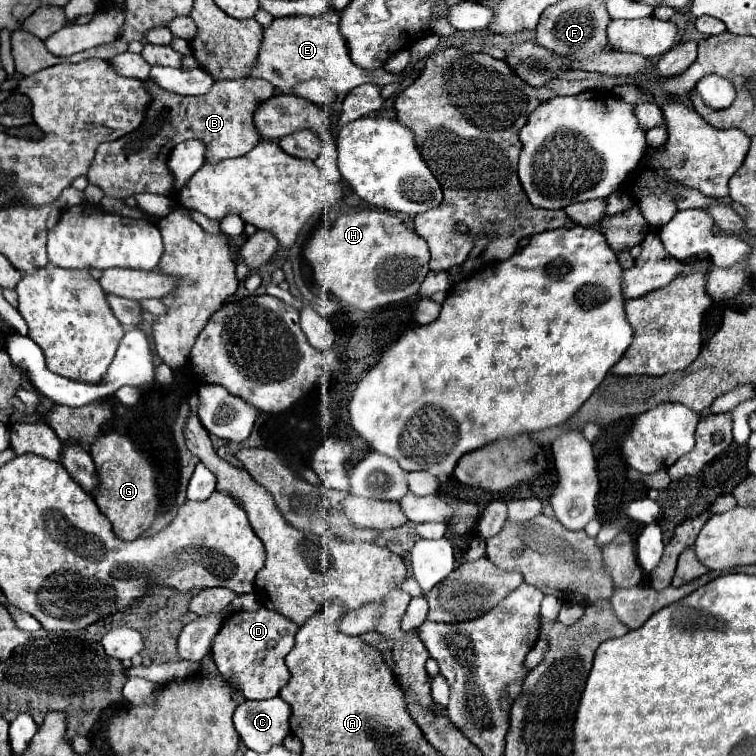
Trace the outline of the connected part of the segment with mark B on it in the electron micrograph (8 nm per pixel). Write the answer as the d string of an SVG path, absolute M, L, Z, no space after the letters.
M244 77L217 80L206 95L198 97L168 93L158 85L154 85L150 93L154 99L148 107L144 123L134 133L118 141L102 143L96 149L88 179L110 197L126 199L142 191L166 195L172 187L166 159L172 147L180 141L202 141L206 145L206 163L218 163L222 159L246 155L258 143L258 133L252 125L252 111L256 111L256 107L266 101L266 97L274 95L274 87L262 79Z

